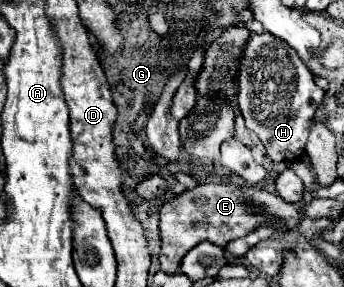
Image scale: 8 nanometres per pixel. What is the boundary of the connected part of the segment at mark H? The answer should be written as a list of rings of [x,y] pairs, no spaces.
[[[270,33],[250,37],[240,65],[238,105],[246,119],[246,127],[260,137],[276,163],[286,159],[294,161],[304,155],[312,117],[322,99],[324,91],[314,83],[314,75],[288,43],[282,43]]]

